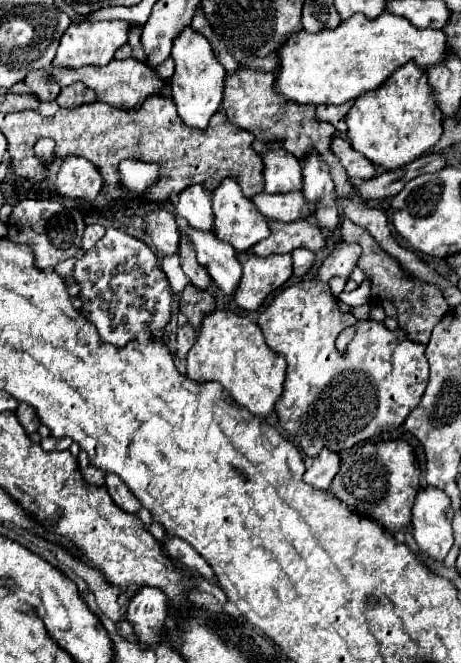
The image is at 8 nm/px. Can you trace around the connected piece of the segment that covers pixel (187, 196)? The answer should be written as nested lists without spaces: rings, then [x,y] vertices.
[[[202,186],[186,188],[186,192],[180,194],[176,214],[182,216],[196,230],[214,232],[214,214],[212,214],[212,204],[210,204],[210,192],[206,192]]]

